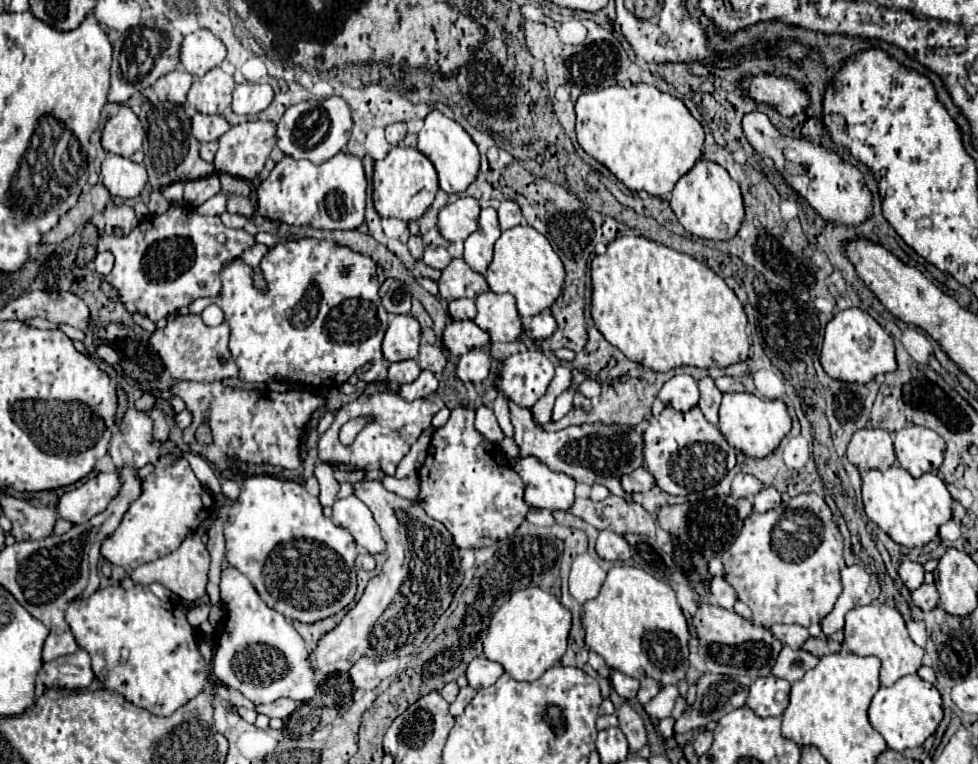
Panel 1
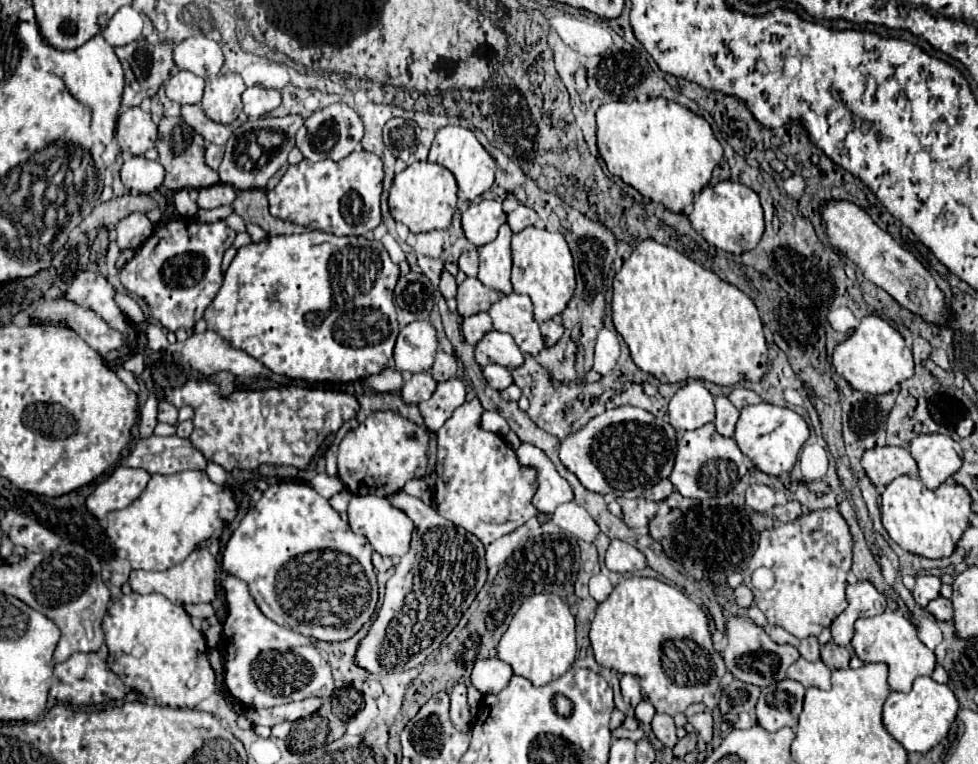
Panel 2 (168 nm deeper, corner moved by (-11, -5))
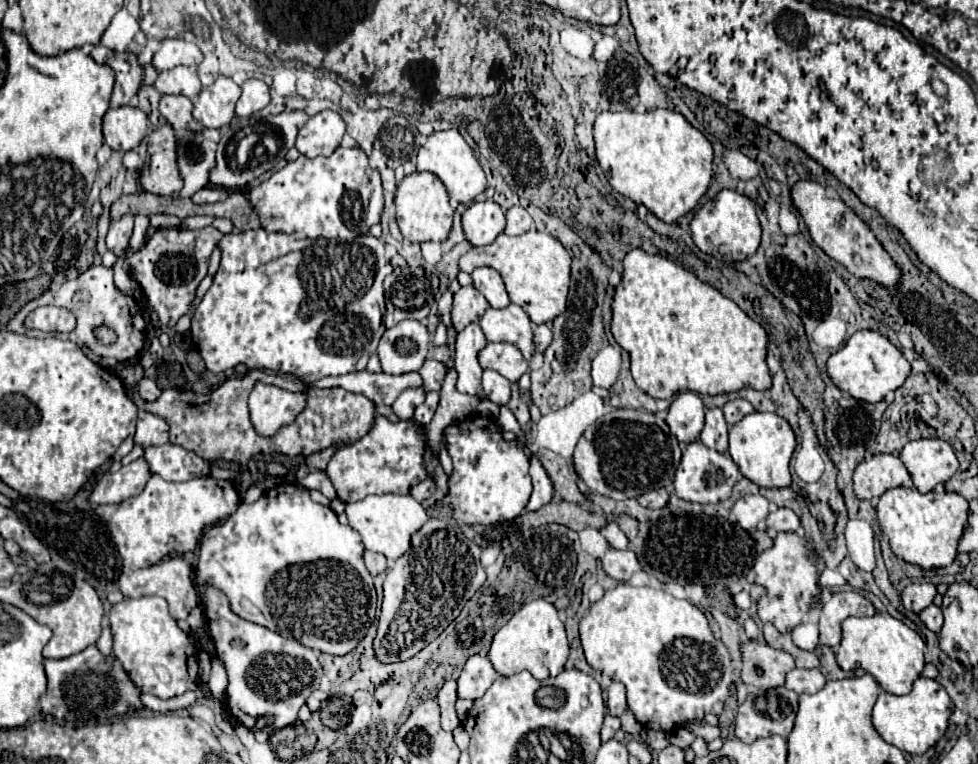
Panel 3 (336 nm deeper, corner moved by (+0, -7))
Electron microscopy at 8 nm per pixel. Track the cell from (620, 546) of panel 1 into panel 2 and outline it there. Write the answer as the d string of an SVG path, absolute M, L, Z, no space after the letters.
M619 539L611 541L605 555L605 563L609 571L617 571L617 573L633 573L647 567L645 555L637 547L623 543Z

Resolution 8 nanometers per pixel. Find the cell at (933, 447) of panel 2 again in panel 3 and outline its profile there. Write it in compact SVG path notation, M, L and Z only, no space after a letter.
M936 437L908 441L900 451L900 459L920 493L928 493L938 483L946 483L958 469L958 459L950 443Z

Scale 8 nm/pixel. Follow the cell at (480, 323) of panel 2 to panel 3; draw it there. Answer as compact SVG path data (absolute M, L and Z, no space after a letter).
M470 323L466 329L456 333L456 353L454 353L454 369L458 373L456 389L460 393L476 395L482 393L480 377L482 367L478 365L478 351L486 345L486 337L478 323Z

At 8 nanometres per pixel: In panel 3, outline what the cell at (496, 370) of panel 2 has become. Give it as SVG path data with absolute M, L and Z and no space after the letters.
M484 369L482 389L484 395L496 405L506 405L510 399L510 381L492 369Z

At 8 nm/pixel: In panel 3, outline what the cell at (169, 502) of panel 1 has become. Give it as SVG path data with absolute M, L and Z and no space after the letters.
M152 475L144 491L118 505L100 505L96 513L110 529L118 555L128 569L156 565L172 553L194 551L206 527L230 517L238 507L238 493L230 481L196 477L184 483L168 483Z

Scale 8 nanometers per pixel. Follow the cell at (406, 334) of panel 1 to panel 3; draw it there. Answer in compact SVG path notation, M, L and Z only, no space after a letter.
M400 321L396 327L386 329L378 345L382 371L402 375L418 371L428 355L428 329L420 321Z

